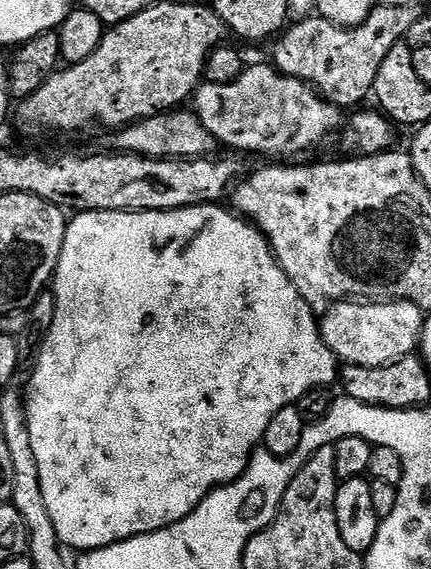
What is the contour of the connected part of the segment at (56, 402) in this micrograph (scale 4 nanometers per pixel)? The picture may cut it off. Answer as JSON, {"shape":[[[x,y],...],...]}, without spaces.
{"shape":[[[193,205],[183,209],[169,209],[168,211],[144,211],[143,213],[121,213],[120,211],[92,211],[91,213],[79,213],[69,218],[66,226],[66,238],[62,254],[58,260],[58,269],[52,278],[52,292],[54,295],[54,318],[50,334],[42,342],[38,351],[38,362],[34,372],[29,374],[30,386],[24,389],[26,403],[26,418],[28,419],[28,435],[32,435],[32,452],[36,455],[36,467],[40,470],[40,487],[44,491],[44,507],[48,507],[48,515],[52,515],[52,527],[56,527],[56,535],[63,546],[70,545],[77,551],[89,551],[103,549],[109,545],[115,545],[121,541],[127,541],[138,537],[142,533],[154,533],[157,529],[167,529],[170,525],[180,523],[219,485],[230,485],[237,481],[242,473],[250,465],[250,454],[262,445],[264,431],[268,431],[268,423],[272,423],[272,415],[289,405],[297,405],[303,395],[313,389],[330,387],[339,380],[340,362],[334,356],[334,352],[324,343],[319,318],[315,310],[292,287],[288,275],[278,265],[278,258],[266,242],[266,237],[255,225],[250,224],[245,217],[229,208],[222,209],[217,205]]]}

